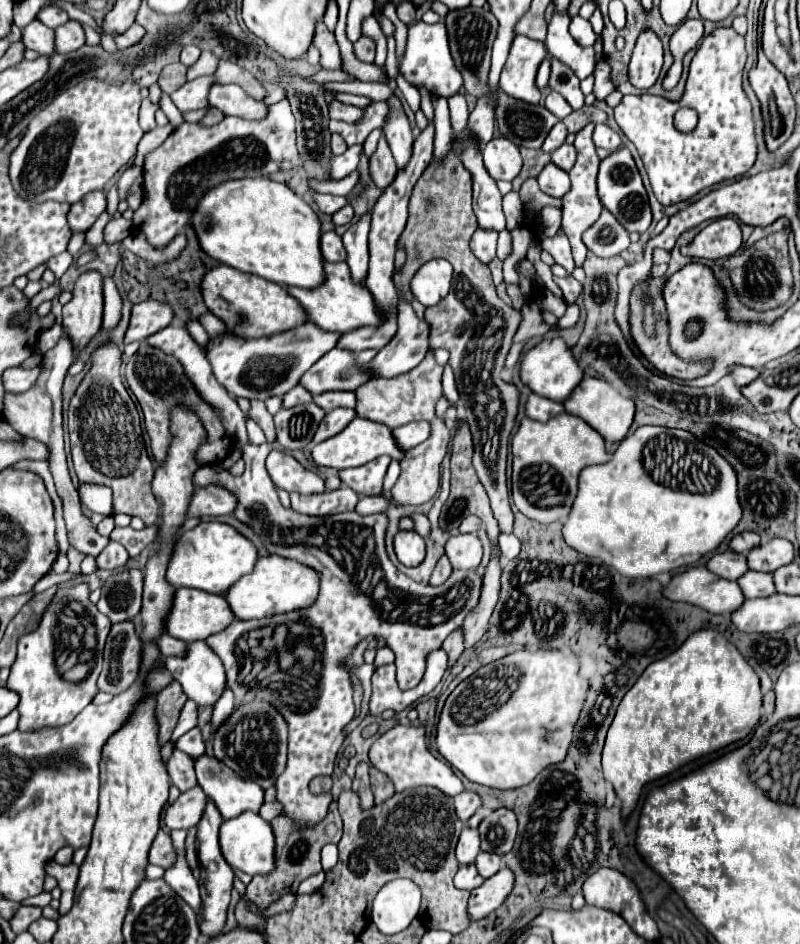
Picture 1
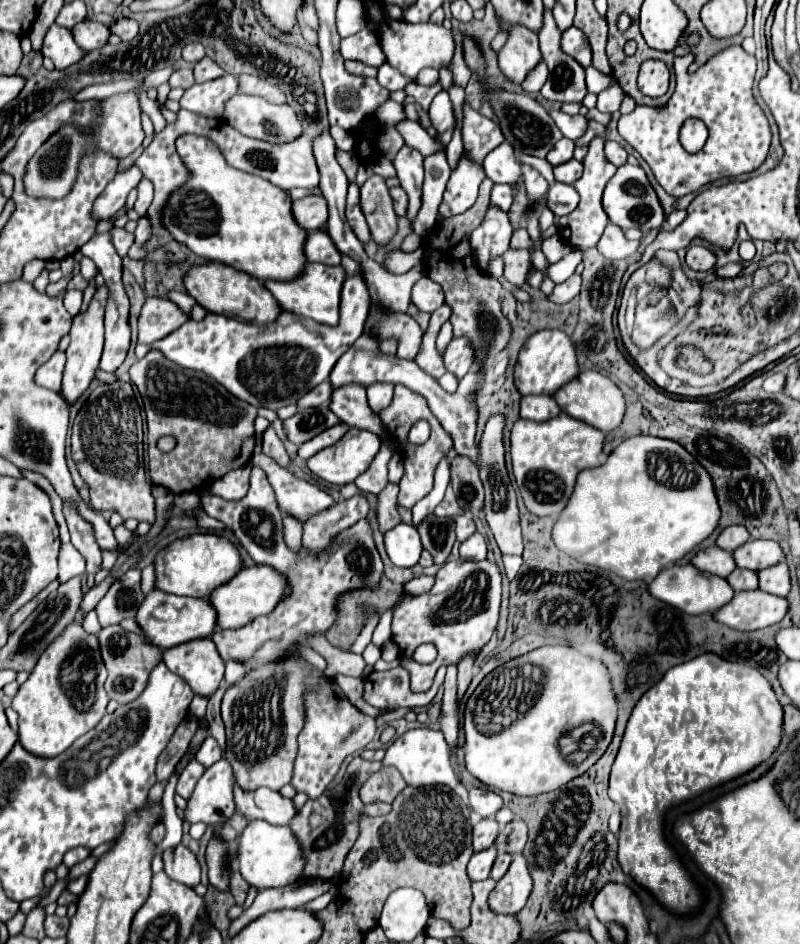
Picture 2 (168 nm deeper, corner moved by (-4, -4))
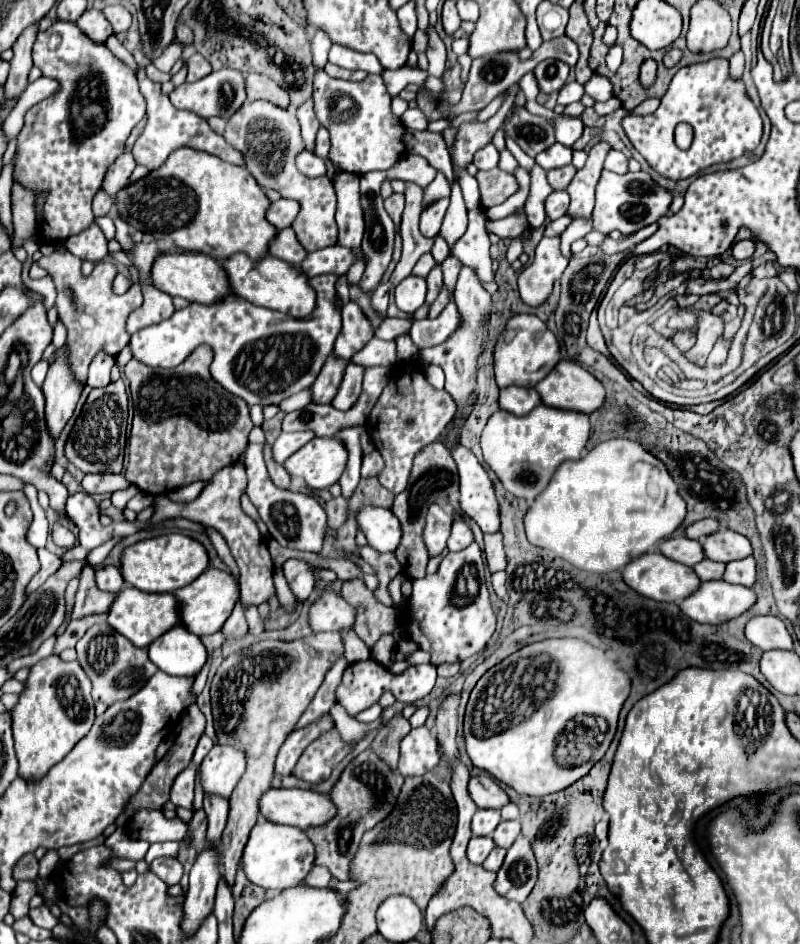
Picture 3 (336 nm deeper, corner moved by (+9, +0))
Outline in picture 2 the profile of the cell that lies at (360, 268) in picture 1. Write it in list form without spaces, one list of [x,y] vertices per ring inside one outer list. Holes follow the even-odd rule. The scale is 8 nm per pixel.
[[[357,274],[357,276],[345,278],[345,282],[343,282],[341,322],[337,322],[337,326],[333,326],[333,328],[329,328],[325,324],[317,324],[313,320],[293,316],[291,312],[281,312],[277,316],[277,320],[273,320],[269,324],[249,324],[249,322],[239,322],[235,318],[227,318],[227,316],[209,312],[201,322],[187,320],[181,328],[171,332],[169,336],[153,342],[151,348],[163,352],[167,360],[171,360],[183,368],[205,372],[207,376],[217,380],[221,386],[225,386],[239,400],[245,400],[257,408],[279,410],[281,406],[295,404],[303,394],[307,394],[311,388],[319,386],[323,380],[329,378],[333,364],[337,364],[337,360],[363,334],[365,316],[369,316],[369,292],[365,288],[361,274]]]

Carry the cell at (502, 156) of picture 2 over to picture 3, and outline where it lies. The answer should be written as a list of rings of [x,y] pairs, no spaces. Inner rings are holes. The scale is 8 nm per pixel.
[[[490,142],[486,144],[484,148],[480,148],[474,156],[474,166],[478,170],[492,170],[498,166],[498,158],[500,158],[500,152],[496,150],[496,146]]]

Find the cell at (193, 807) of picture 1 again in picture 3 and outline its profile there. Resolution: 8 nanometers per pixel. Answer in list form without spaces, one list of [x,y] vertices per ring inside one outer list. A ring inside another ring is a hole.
[[[214,744],[200,764],[200,784],[204,794],[228,798],[244,772],[244,754],[232,746]]]

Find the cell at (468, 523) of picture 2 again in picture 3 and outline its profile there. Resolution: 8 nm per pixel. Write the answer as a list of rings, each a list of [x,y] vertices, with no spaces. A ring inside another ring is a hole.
[[[432,504],[426,516],[426,528],[424,528],[424,542],[428,546],[430,556],[440,554],[446,548],[446,540],[450,536],[450,528],[454,524],[454,516],[444,512],[438,504]]]

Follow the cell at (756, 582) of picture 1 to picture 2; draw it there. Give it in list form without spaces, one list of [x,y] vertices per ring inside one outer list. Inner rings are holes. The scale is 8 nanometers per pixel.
[[[735,568],[727,578],[725,578],[731,588],[735,592],[741,592],[741,590],[757,590],[757,572],[753,570],[743,570],[743,568]]]

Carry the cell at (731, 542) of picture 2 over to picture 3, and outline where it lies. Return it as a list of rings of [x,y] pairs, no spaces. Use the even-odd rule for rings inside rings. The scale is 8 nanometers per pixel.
[[[706,518],[706,520],[700,520],[696,524],[692,524],[690,528],[686,528],[686,536],[692,538],[692,540],[706,540],[710,534],[718,532],[720,530],[720,524],[714,520],[714,518]]]

